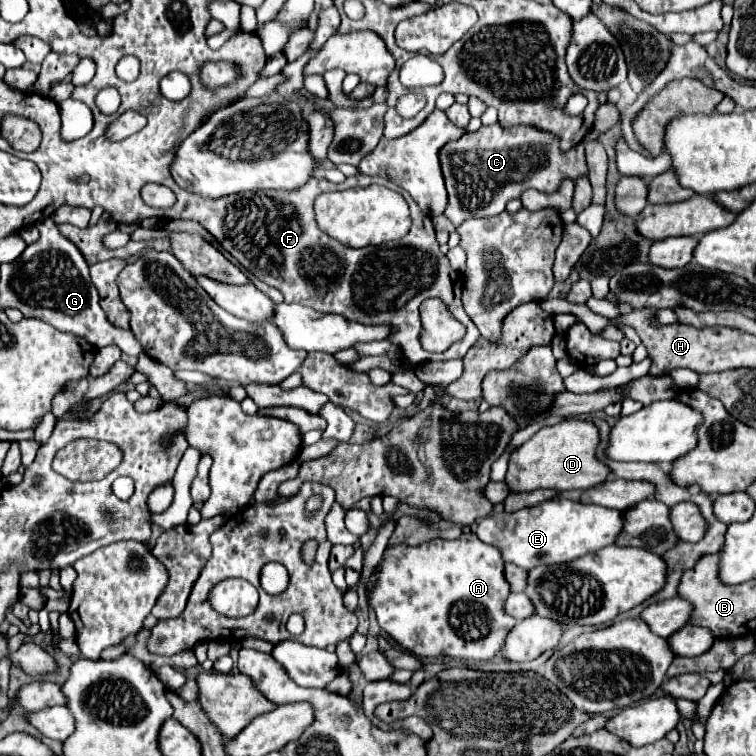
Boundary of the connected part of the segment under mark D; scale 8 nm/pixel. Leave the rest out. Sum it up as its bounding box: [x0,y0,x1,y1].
[506,419,610,493]

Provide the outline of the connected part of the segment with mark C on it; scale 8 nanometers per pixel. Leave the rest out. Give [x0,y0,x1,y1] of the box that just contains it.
[438,123,588,227]

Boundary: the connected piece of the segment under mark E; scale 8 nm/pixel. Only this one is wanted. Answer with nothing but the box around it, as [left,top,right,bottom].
[476,499,620,571]

